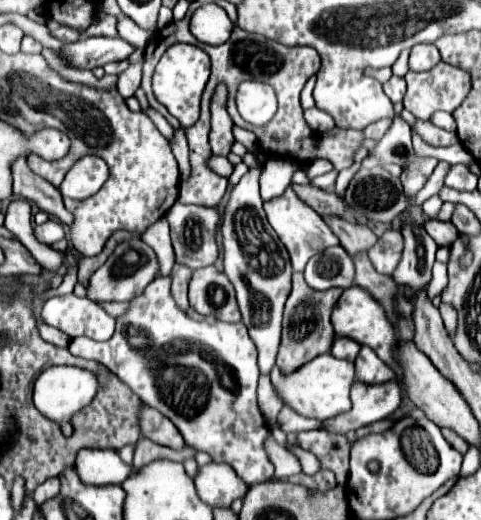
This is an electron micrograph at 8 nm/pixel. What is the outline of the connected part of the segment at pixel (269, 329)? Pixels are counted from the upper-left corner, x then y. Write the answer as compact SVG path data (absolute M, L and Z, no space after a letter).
M254 150L258 166L248 168L236 188L230 192L230 200L226 204L226 212L222 216L222 238L224 238L224 274L236 288L238 306L242 312L242 322L250 332L258 348L258 366L262 374L270 374L276 364L276 354L280 346L280 330L282 330L282 310L284 302L290 294L290 256L288 250L278 240L272 226L266 222L266 214L262 208L262 198L258 192L258 178L262 172L262 164L266 162L266 154L262 150Z

